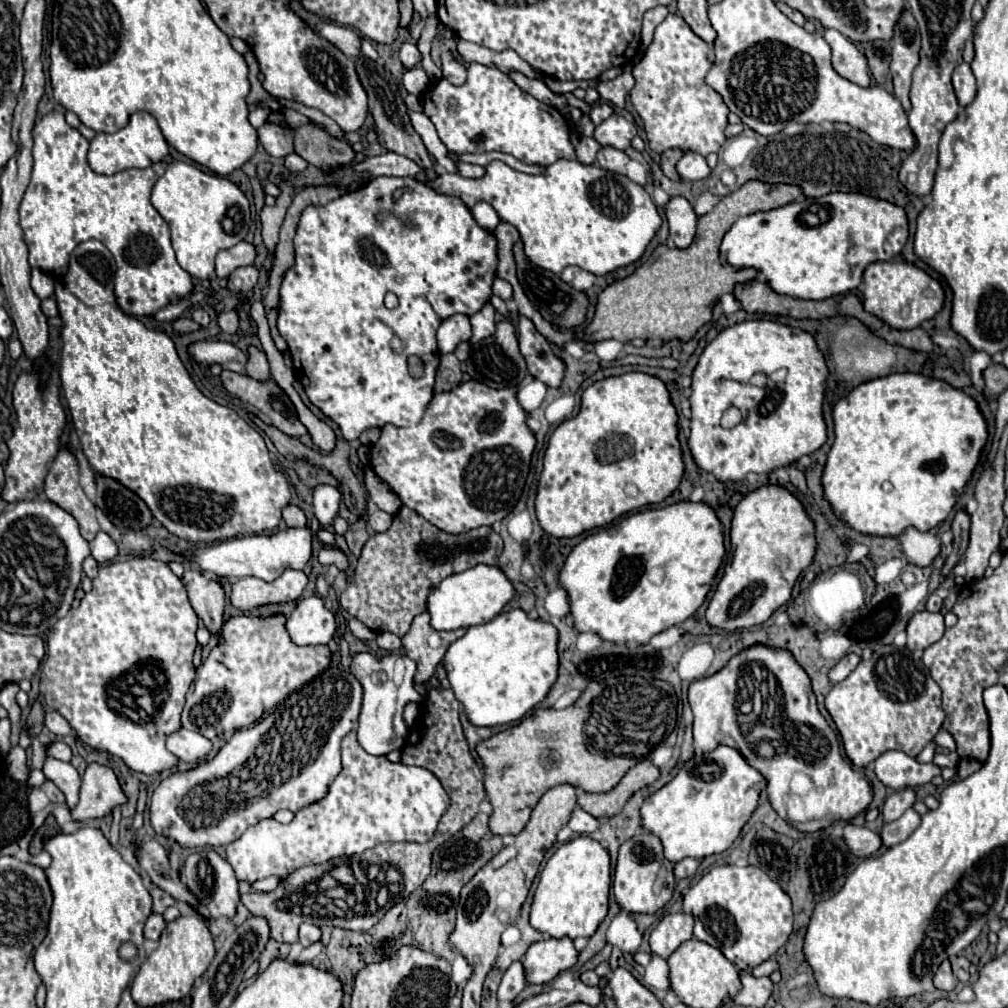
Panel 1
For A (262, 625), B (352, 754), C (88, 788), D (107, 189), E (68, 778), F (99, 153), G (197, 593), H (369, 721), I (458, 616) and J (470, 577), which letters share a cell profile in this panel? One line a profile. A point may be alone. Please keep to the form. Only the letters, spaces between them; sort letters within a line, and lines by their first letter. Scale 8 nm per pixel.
A
B
C
D
E
F
G
H
I J

